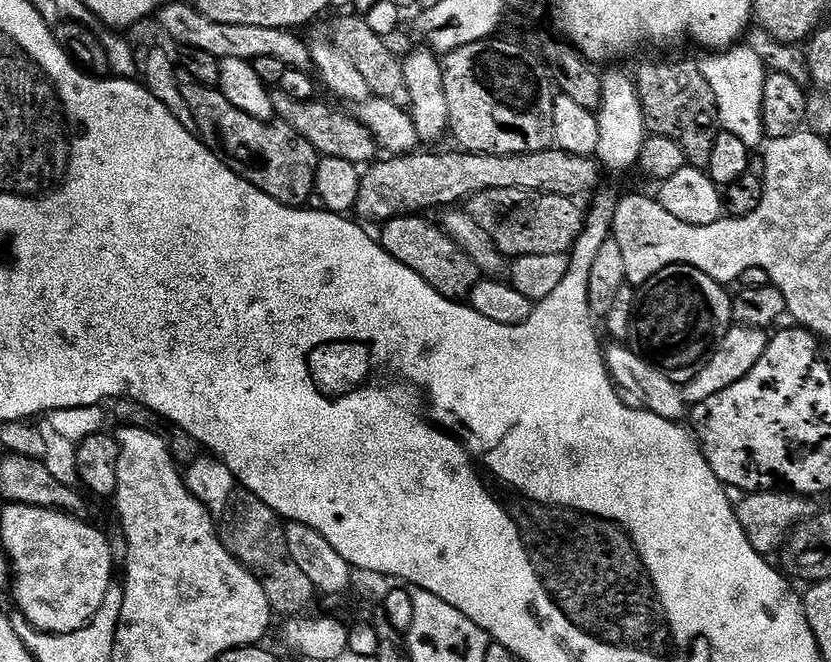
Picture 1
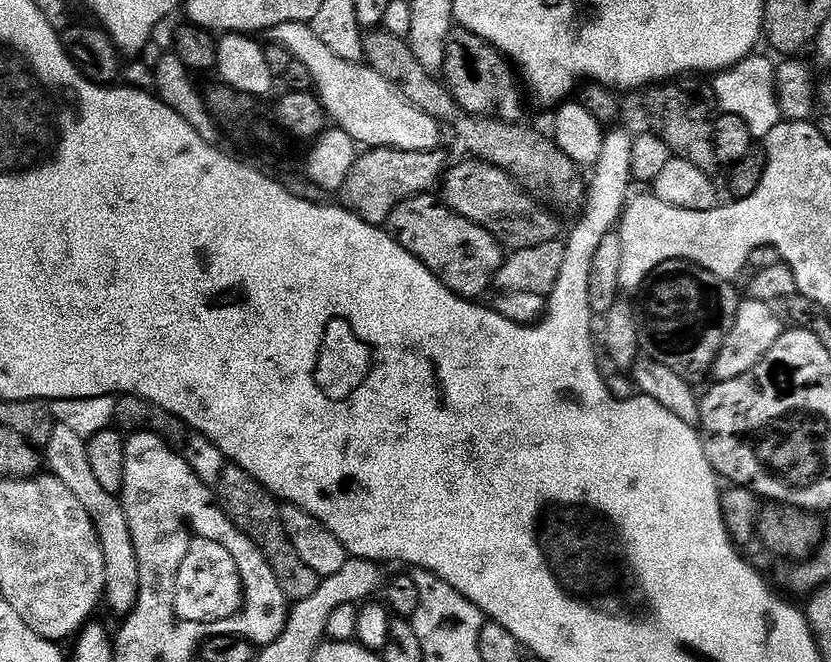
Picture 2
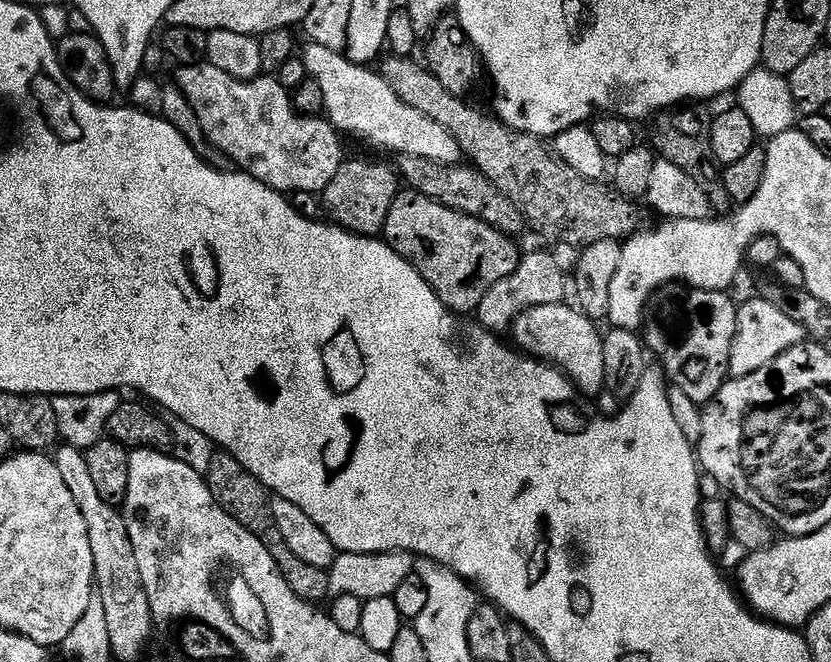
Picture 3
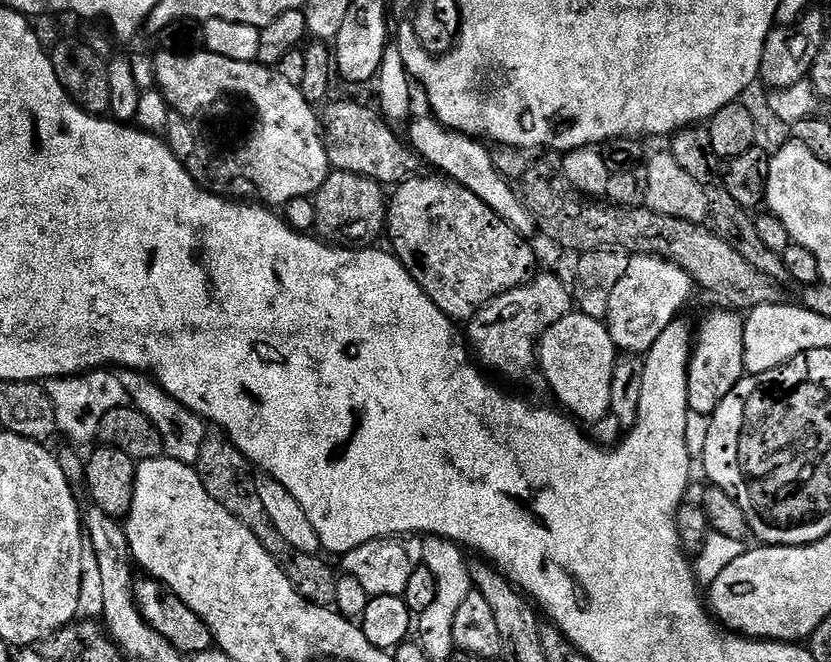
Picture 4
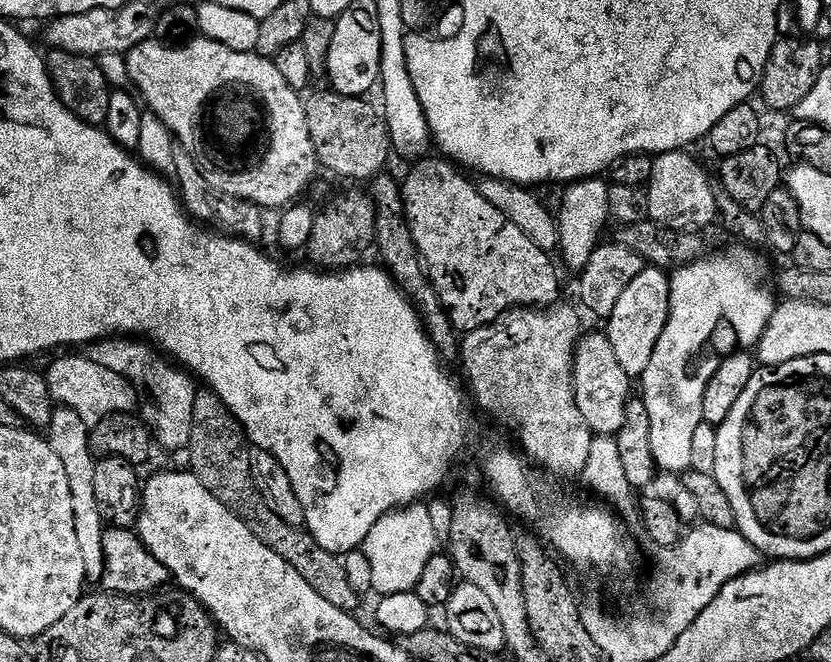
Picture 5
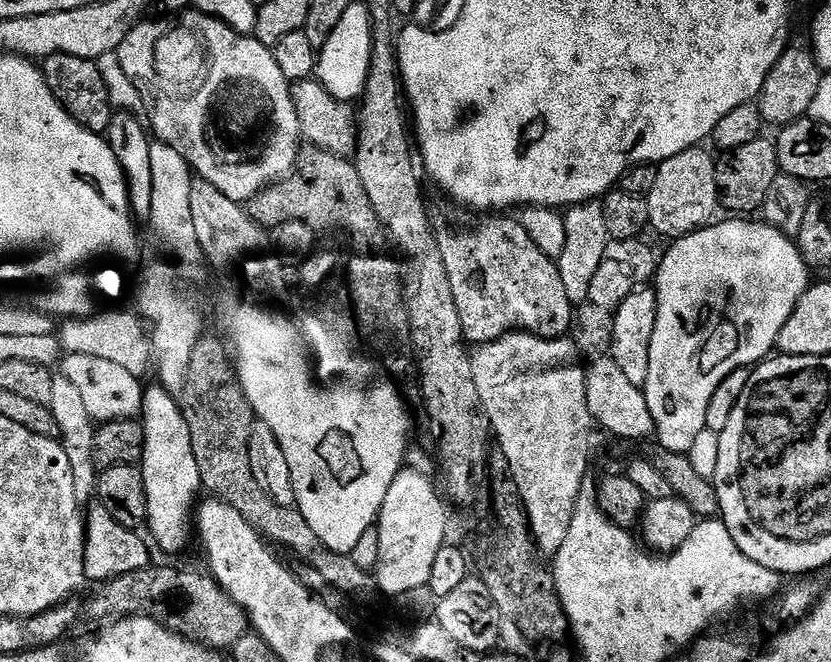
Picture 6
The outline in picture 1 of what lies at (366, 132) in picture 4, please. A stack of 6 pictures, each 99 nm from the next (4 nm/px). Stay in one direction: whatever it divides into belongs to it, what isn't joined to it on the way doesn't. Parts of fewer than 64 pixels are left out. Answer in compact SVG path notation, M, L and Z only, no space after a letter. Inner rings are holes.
M486 188L467 198L466 211L474 218L474 222L478 222L478 226L482 226L482 230L486 230L488 237L496 244L496 249L505 257L551 256L567 253L584 228L586 212L576 203L573 197L559 192L542 192L531 188Z

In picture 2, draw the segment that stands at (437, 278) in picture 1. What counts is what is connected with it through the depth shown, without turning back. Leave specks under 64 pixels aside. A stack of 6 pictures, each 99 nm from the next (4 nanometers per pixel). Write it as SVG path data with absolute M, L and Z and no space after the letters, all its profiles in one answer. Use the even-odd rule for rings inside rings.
M425 194L402 202L388 215L387 231L410 255L426 265L444 287L457 296L477 298L499 277L500 267L506 259L505 249L489 232L456 216L443 203L432 201L432 198Z

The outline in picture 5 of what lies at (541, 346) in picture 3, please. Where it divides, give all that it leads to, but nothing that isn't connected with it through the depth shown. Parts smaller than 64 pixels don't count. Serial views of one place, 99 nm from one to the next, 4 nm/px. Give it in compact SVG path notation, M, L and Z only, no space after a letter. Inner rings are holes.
M603 331L596 332L593 336L581 335L572 357L572 381L578 410L582 410L582 418L586 418L586 426L590 426L593 434L615 436L620 432L626 422L626 406L633 395L634 380L626 374L626 370L622 370L622 365L614 354L614 346L610 346Z

